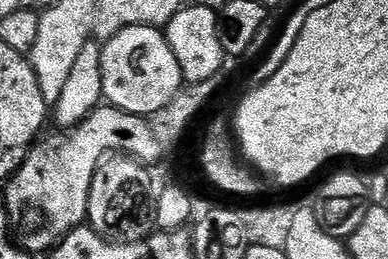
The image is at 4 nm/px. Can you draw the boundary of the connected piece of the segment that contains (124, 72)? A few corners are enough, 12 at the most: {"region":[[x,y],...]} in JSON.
{"region":[[166,32],[102,42],[108,106],[143,118],[185,85]]}

